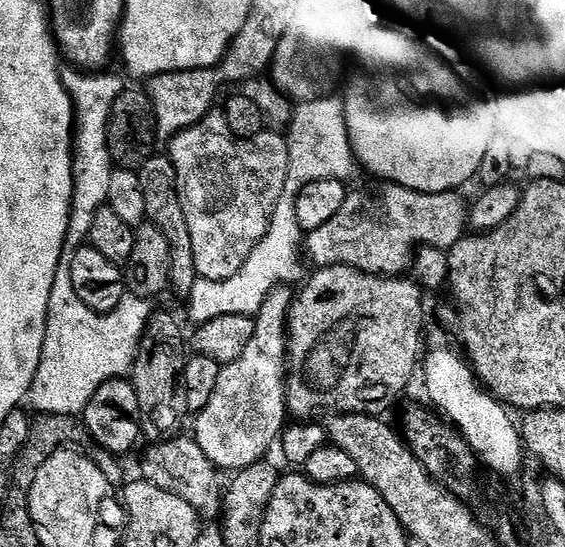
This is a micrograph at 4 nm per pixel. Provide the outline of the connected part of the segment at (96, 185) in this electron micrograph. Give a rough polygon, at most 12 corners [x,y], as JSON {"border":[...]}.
{"border":[[76,74],[71,220],[29,403],[78,416],[130,376],[153,314],[73,288],[79,223],[113,195],[107,122],[125,83]]}

